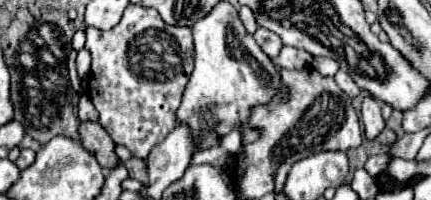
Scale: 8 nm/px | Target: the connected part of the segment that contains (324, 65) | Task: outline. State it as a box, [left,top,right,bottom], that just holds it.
[315,56,339,76]

